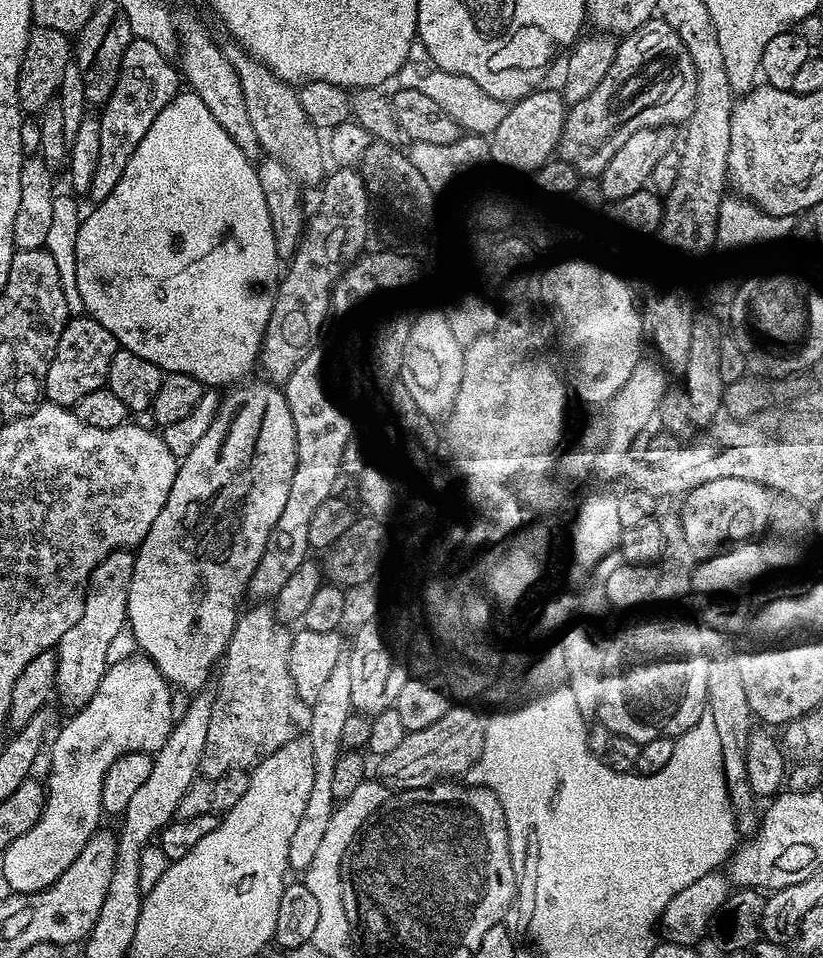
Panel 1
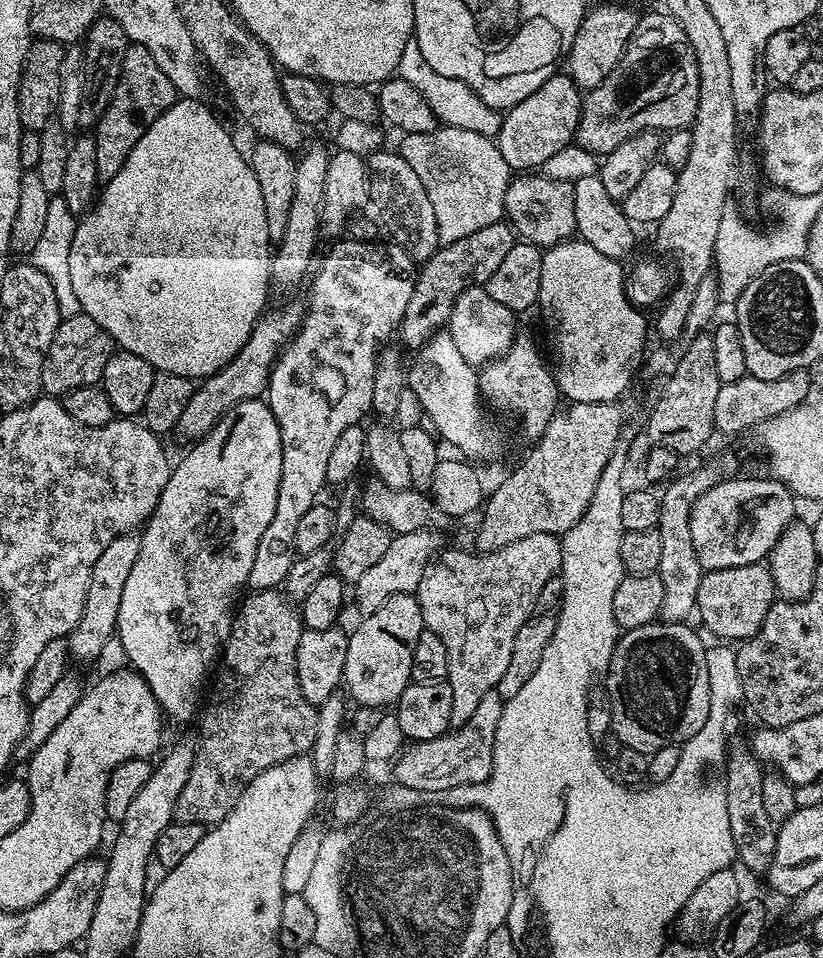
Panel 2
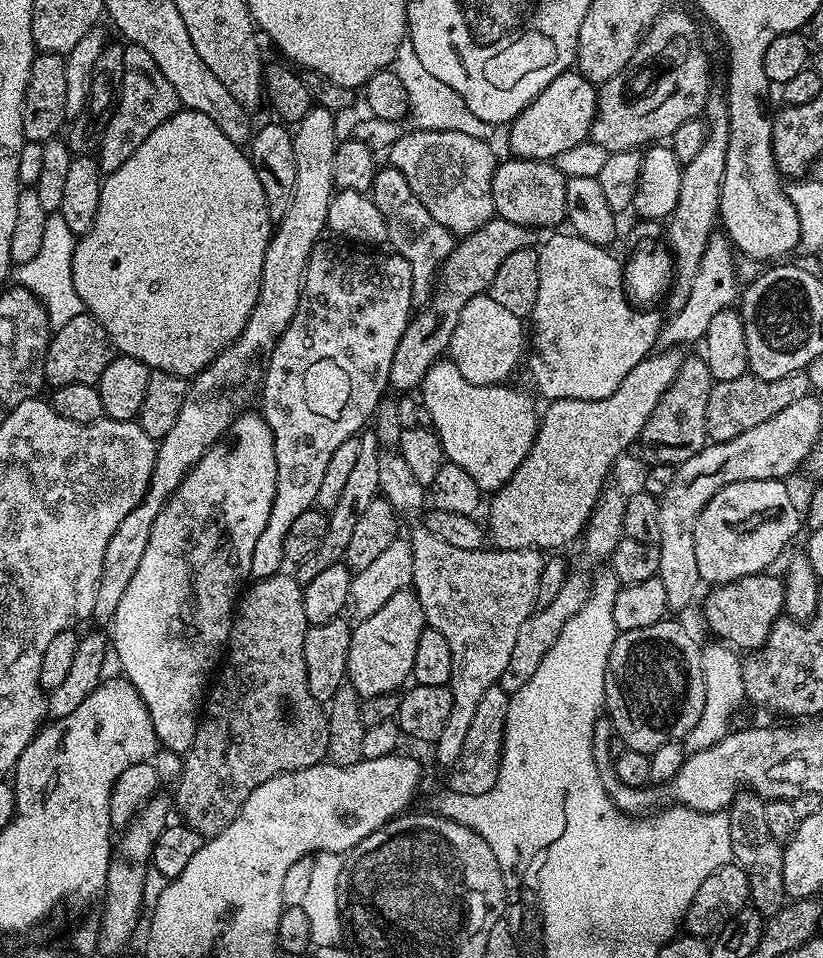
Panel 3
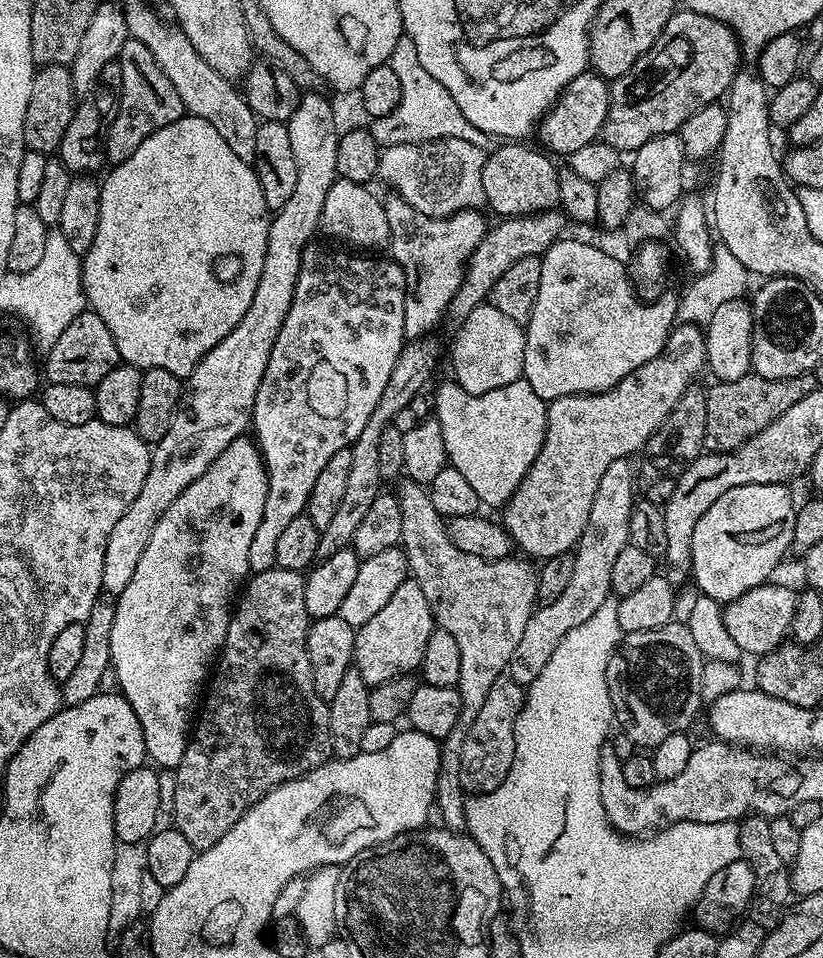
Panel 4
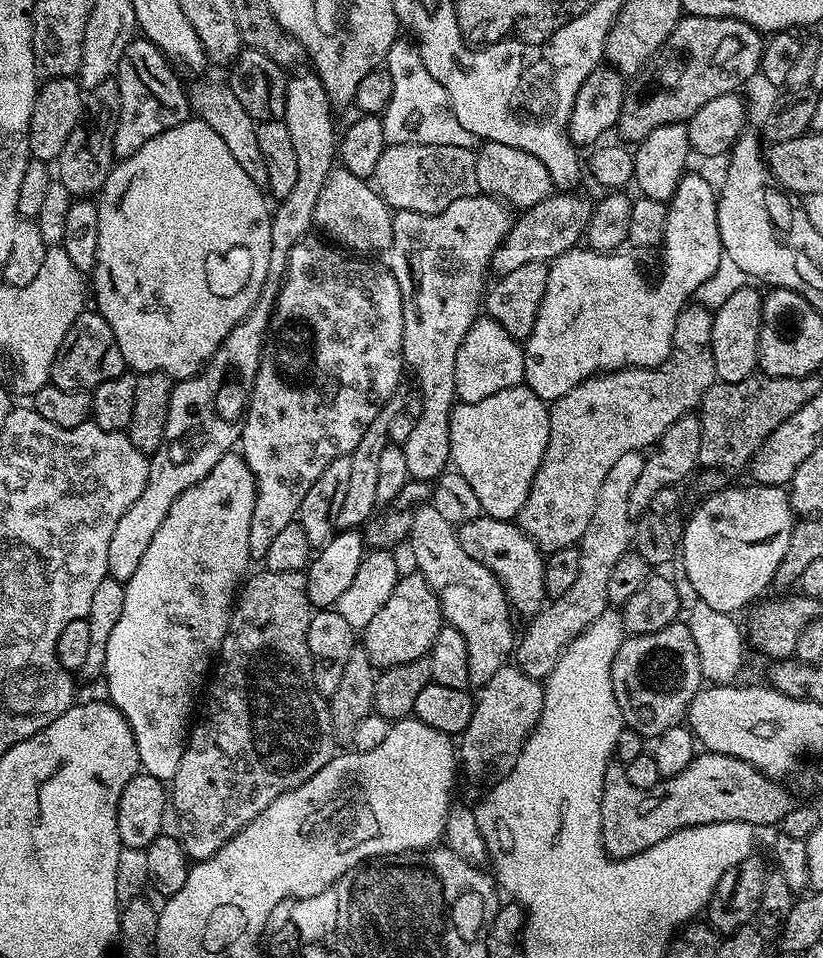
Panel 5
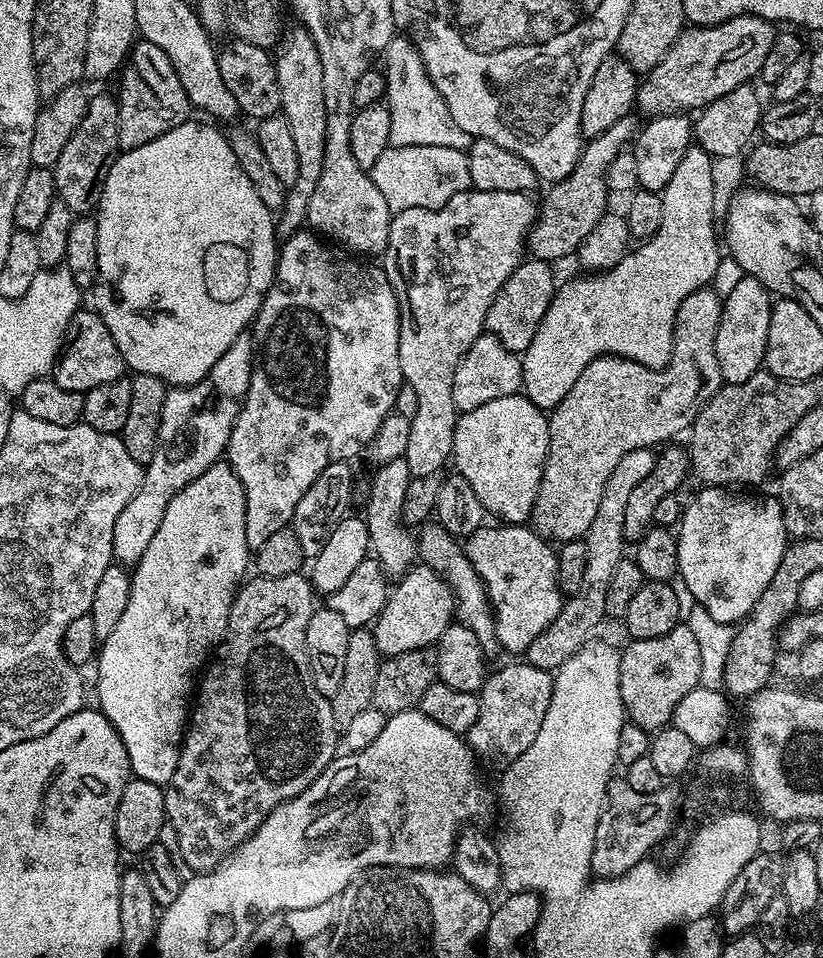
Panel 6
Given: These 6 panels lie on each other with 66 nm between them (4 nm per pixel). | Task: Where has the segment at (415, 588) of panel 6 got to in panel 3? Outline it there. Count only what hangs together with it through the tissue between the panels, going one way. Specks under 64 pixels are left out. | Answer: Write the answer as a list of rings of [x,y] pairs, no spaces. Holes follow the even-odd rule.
[[[406,587],[398,590],[398,594],[389,598],[377,612],[370,614],[370,618],[359,621],[353,627],[347,683],[361,698],[399,693],[409,683],[414,654],[418,651],[418,638],[425,626],[422,603],[413,589]]]

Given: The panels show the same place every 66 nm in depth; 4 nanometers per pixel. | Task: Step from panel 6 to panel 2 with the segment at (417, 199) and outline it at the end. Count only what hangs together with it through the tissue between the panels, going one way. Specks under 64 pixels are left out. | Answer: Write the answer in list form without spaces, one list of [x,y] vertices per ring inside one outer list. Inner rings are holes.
[[[437,126],[426,134],[409,132],[403,139],[398,145],[399,154],[410,162],[414,174],[418,174],[418,178],[422,178],[422,186],[426,186],[426,198],[430,198],[430,206],[434,206],[434,222],[438,226],[441,245],[458,242],[458,238],[466,238],[466,234],[474,234],[474,230],[482,230],[482,226],[505,219],[506,190],[514,173],[506,166],[506,158],[502,158],[493,137],[483,136],[474,130]]]

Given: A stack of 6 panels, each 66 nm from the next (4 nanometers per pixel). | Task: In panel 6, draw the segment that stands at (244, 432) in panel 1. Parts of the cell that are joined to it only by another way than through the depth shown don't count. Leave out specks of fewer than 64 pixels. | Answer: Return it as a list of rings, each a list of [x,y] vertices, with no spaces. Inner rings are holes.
[[[217,466],[206,470],[198,478],[194,478],[194,482],[190,482],[190,486],[178,490],[178,494],[174,494],[174,498],[170,498],[170,506],[166,506],[166,514],[162,514],[162,523],[158,526],[154,539],[151,540],[150,546],[146,546],[146,554],[142,554],[142,558],[134,566],[130,602],[126,602],[126,611],[123,612],[122,619],[118,621],[118,626],[114,626],[114,630],[110,630],[110,634],[98,648],[98,659],[94,664],[96,696],[100,699],[98,708],[118,730],[118,734],[126,746],[126,754],[132,763],[131,775],[135,779],[164,786],[174,774],[180,757],[180,745],[190,719],[189,697],[193,695],[194,685],[198,680],[195,672],[199,673],[209,663],[214,649],[224,639],[224,632],[228,628],[228,619],[232,609],[232,600],[240,591],[241,583],[245,579],[244,571],[247,568],[250,568],[250,549],[246,542],[246,494],[242,490],[242,482],[238,478],[238,474],[234,474],[232,468]]]

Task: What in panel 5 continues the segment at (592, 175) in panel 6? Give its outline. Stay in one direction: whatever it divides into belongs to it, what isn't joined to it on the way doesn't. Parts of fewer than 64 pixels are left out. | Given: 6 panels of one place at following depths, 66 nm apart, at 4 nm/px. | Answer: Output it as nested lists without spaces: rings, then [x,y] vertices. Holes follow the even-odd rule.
[[[557,191],[542,202],[523,209],[513,219],[512,228],[492,256],[492,268],[500,276],[510,274],[510,270],[523,266],[525,262],[548,264],[577,247],[585,239],[588,220],[592,217],[593,205],[572,192]]]

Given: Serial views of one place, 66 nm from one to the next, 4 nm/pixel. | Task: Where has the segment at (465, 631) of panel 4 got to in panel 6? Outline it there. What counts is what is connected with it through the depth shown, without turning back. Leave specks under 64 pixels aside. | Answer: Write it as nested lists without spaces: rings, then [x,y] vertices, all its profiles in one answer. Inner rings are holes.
[[[432,522],[425,525],[417,535],[417,553],[419,559],[428,567],[434,569],[440,577],[450,586],[456,602],[455,617],[461,624],[469,626],[478,637],[478,642],[486,654],[497,651],[499,644],[496,640],[495,615],[491,610],[484,582],[474,571],[472,563],[465,555],[459,541],[449,534],[439,523]]]

